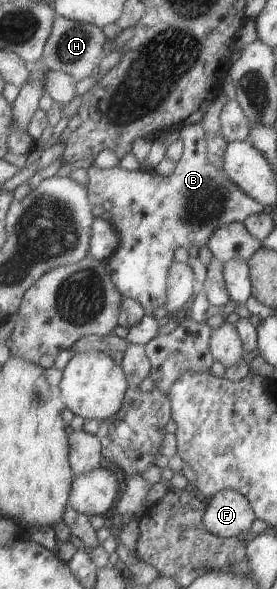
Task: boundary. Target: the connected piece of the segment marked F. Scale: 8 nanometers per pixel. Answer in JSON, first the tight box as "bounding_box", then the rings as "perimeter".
{"bounding_box":[203,489,256,537],"perimeter":[[[233,489],[218,490],[205,502],[203,526],[218,537],[242,537],[256,518],[247,499]]]}

